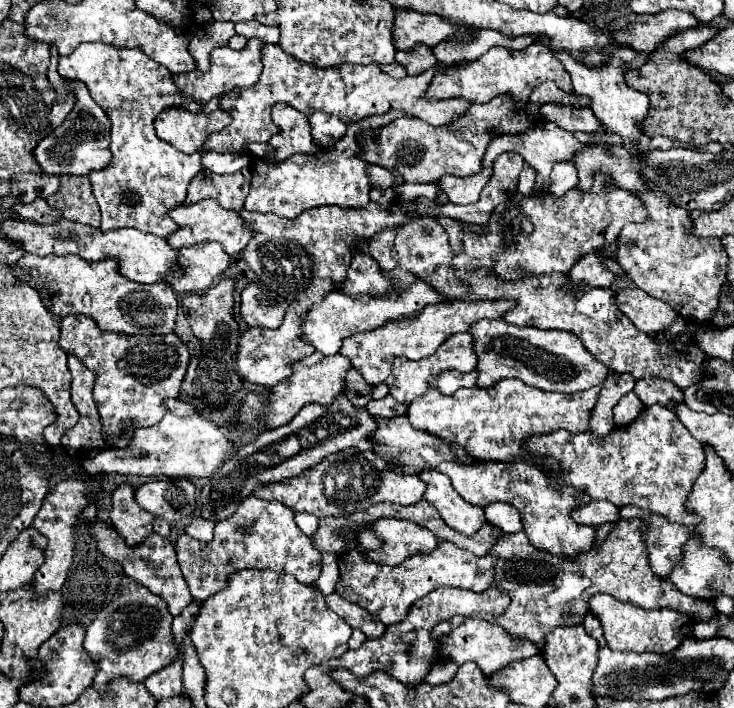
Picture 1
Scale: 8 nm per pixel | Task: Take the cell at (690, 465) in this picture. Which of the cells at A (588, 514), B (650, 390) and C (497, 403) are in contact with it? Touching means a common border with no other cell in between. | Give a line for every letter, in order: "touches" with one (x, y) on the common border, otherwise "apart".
A: touches (607, 501)
B: touches (663, 405)
C: touches (549, 433)

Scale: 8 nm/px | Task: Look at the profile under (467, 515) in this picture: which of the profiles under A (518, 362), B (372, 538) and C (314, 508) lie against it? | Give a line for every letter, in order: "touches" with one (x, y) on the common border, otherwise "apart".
A: apart
B: apart
C: touches (424, 484)

